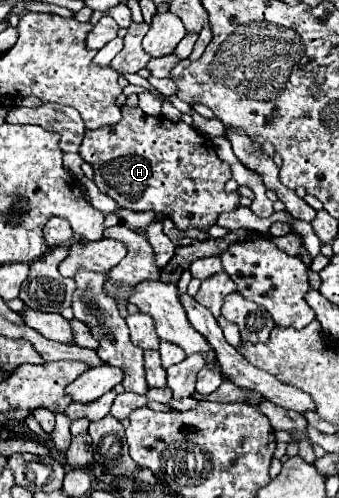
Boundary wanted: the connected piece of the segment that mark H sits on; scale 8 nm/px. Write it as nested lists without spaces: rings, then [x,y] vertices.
[[[122,107],[122,121],[118,125],[102,127],[98,131],[88,129],[78,153],[94,167],[94,183],[104,195],[112,197],[124,209],[162,213],[170,217],[180,231],[190,227],[206,231],[216,223],[220,213],[234,211],[240,205],[238,191],[224,191],[224,185],[232,179],[232,171],[228,163],[218,159],[208,137],[200,135],[182,121],[172,123],[162,115],[150,117],[140,107]]]

